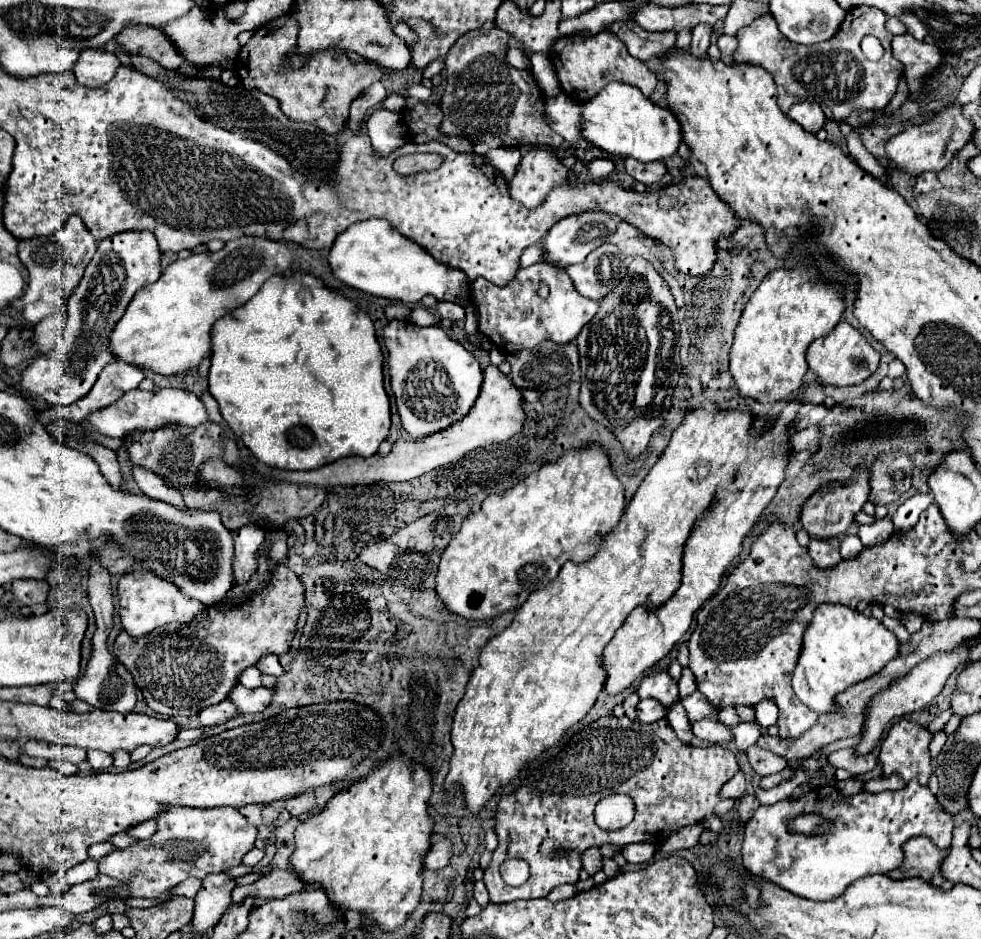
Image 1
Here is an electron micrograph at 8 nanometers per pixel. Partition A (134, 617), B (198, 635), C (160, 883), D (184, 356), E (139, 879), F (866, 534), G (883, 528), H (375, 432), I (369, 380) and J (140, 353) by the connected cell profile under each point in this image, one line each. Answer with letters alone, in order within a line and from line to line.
A
B
C E
D J
F G
H I

